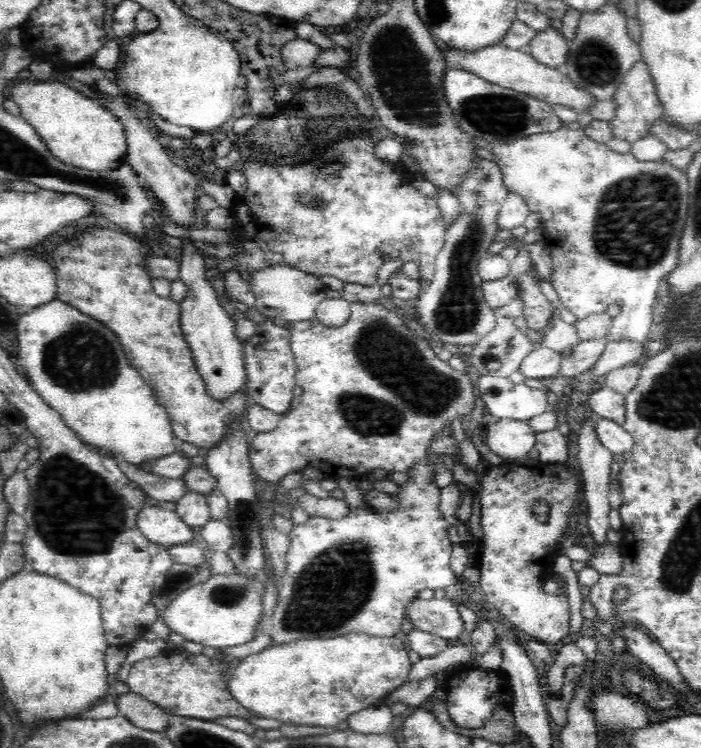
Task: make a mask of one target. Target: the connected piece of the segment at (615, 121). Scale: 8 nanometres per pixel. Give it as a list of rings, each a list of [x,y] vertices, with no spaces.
[[[643,60],[637,61],[626,73],[613,100],[616,104],[616,116],[608,123],[612,127],[614,137],[627,140],[630,144],[648,135],[653,122],[660,119],[664,113],[664,107],[656,95],[655,81],[652,80],[650,69]]]

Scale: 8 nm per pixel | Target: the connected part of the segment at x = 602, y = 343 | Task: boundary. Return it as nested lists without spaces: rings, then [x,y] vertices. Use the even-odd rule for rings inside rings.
[[[604,337],[580,341],[572,349],[570,358],[562,357],[562,368],[560,368],[559,376],[572,378],[578,374],[590,373],[602,357],[606,345],[607,340]]]

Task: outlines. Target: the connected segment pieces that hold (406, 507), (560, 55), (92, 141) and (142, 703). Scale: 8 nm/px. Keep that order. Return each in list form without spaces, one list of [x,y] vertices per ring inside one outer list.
[[[426,457],[413,462],[413,467],[408,470],[410,482],[400,486],[398,500],[402,508],[396,514],[360,508],[350,510],[344,518],[311,516],[303,524],[295,525],[289,534],[284,576],[277,579],[277,603],[271,614],[271,645],[312,637],[340,637],[352,632],[394,637],[401,630],[407,604],[418,597],[420,590],[444,589],[460,581],[450,567],[454,544],[448,539],[448,521],[438,509],[441,488],[434,484],[432,463]]]
[[[550,26],[543,31],[537,31],[526,50],[538,62],[560,68],[567,62],[569,45],[561,30]]]
[[[22,80],[16,86],[12,86],[10,99],[20,107],[20,117],[27,120],[42,137],[44,143],[52,155],[56,158],[86,170],[115,169],[127,162],[125,158],[127,147],[126,125],[113,113],[108,112],[100,103],[90,99],[77,86],[69,85],[58,80]]]
[[[135,692],[115,695],[119,715],[127,718],[134,726],[154,732],[164,732],[170,715],[157,704],[146,700]]]

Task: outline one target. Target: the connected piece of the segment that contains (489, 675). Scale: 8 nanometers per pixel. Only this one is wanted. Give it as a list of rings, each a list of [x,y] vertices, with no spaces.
[[[460,663],[453,670],[445,674],[446,692],[448,692],[448,716],[450,720],[468,730],[484,728],[484,724],[492,718],[494,710],[498,706],[512,710],[512,702],[515,702],[514,685],[508,682],[504,676],[504,670],[491,670],[476,667],[475,664]]]

